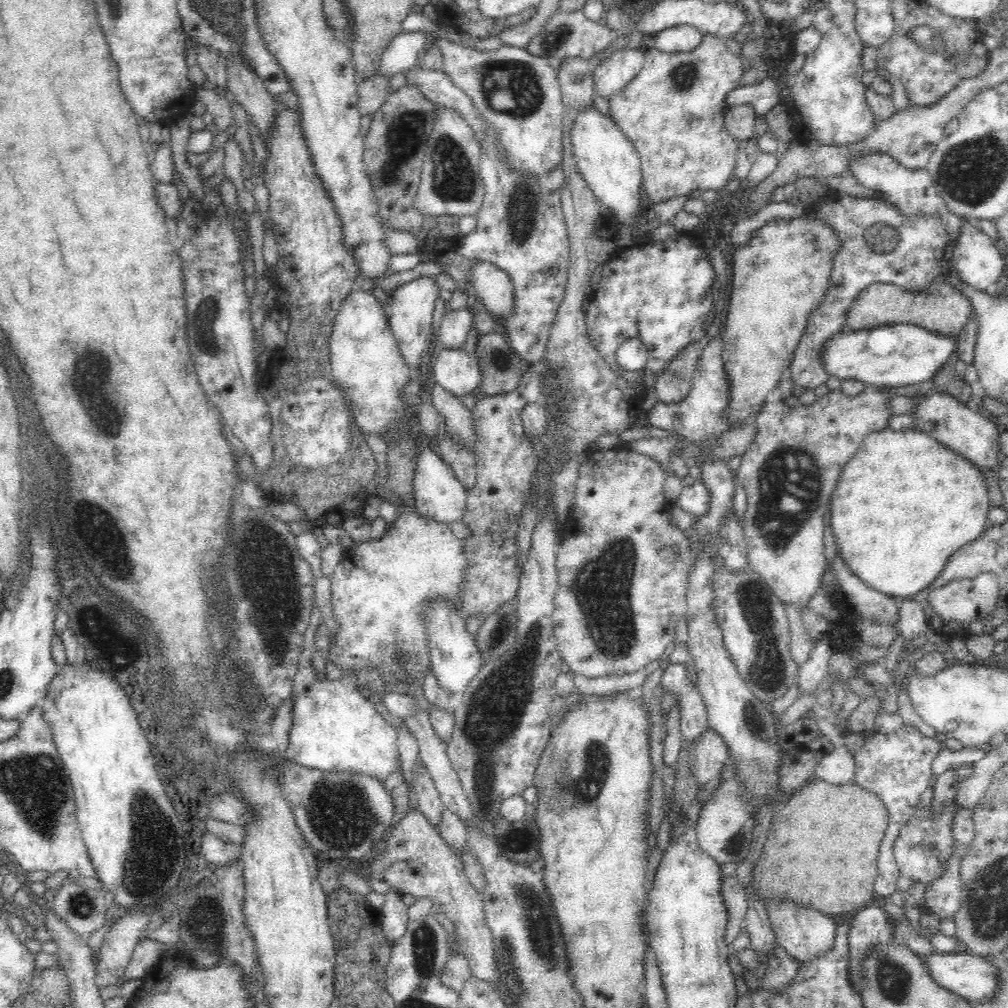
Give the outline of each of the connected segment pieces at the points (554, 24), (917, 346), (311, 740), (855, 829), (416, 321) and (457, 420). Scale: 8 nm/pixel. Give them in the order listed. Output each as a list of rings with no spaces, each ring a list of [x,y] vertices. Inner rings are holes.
[[[558,9],[546,18],[546,22],[542,24],[542,28],[536,33],[536,36],[526,44],[525,50],[532,56],[558,58],[561,62],[569,59],[589,61],[594,56],[604,54],[604,50],[610,48],[618,38],[620,38],[620,32],[616,28],[612,30],[610,26],[602,24],[599,20],[586,18],[583,10],[565,12],[565,10]]]
[[[912,324],[880,325],[830,338],[822,350],[822,361],[828,374],[840,380],[856,378],[864,384],[899,387],[932,379],[954,354],[956,342],[956,333],[934,332]]]
[[[318,602],[310,614],[310,624],[306,629],[302,652],[298,659],[296,674],[293,678],[291,692],[291,729],[289,734],[290,744],[283,757],[290,757],[294,762],[318,769],[342,769],[346,771],[362,771],[386,780],[400,760],[399,750],[396,745],[397,730],[394,729],[376,711],[368,696],[362,694],[362,690],[356,691],[352,680],[342,678],[328,680],[324,675],[318,675],[316,668],[312,666],[312,656],[316,654],[316,632],[320,628],[321,614],[318,610]]]
[[[820,777],[810,778],[808,782],[805,782],[800,788],[797,788],[793,793],[788,794],[785,797],[784,803],[781,803],[774,814],[765,843],[763,844],[762,852],[759,860],[754,864],[752,870],[752,879],[756,883],[756,887],[760,889],[760,895],[762,900],[766,902],[770,897],[778,897],[780,899],[794,899],[794,901],[800,901],[800,903],[806,903],[806,905],[812,905],[820,909],[820,911],[828,913],[834,917],[840,916],[844,913],[856,912],[862,907],[867,906],[875,902],[876,896],[874,895],[874,885],[876,877],[878,876],[877,858],[880,850],[880,844],[886,836],[886,828],[888,828],[888,820],[890,820],[890,813],[886,805],[882,803],[882,799],[878,797],[878,793],[874,793],[872,789],[866,789],[862,785],[858,785],[852,778],[845,783],[830,783],[830,781],[824,781]]]
[[[422,276],[399,286],[390,294],[387,308],[389,325],[404,362],[412,371],[420,366],[422,354],[427,347],[427,336],[432,326],[432,313],[440,291],[434,278]]]
[[[438,383],[434,384],[431,396],[434,398],[439,413],[444,416],[446,431],[450,431],[454,439],[458,439],[460,443],[468,445],[473,450],[475,434],[469,409],[458,400],[454,393],[442,388]]]

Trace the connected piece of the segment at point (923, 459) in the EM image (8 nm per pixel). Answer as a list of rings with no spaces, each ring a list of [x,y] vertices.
[[[885,428],[881,431],[872,432],[864,437],[862,446],[850,457],[846,464],[840,479],[838,488],[832,494],[832,508],[830,508],[830,528],[834,534],[835,548],[838,548],[838,554],[842,560],[862,579],[867,586],[888,594],[898,600],[912,598],[912,594],[919,594],[922,590],[930,587],[936,577],[946,566],[948,559],[955,550],[958,550],[963,544],[976,540],[980,534],[989,526],[987,516],[992,505],[988,499],[988,490],[984,475],[977,467],[968,463],[963,457],[950,451],[943,444],[940,444],[934,437],[922,431],[906,429],[904,431],[892,430]]]

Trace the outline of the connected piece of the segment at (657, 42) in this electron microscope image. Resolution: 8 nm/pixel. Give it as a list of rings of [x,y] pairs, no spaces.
[[[678,25],[654,34],[654,48],[663,52],[692,53],[699,48],[705,36],[694,26]]]

